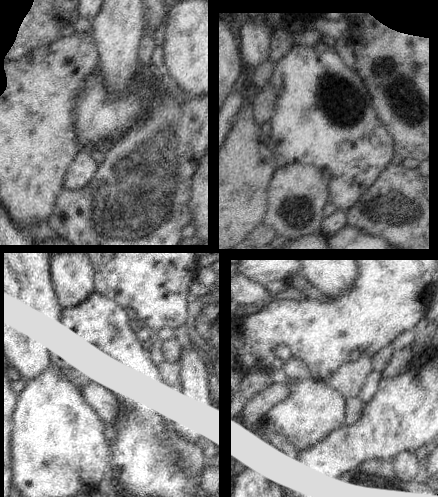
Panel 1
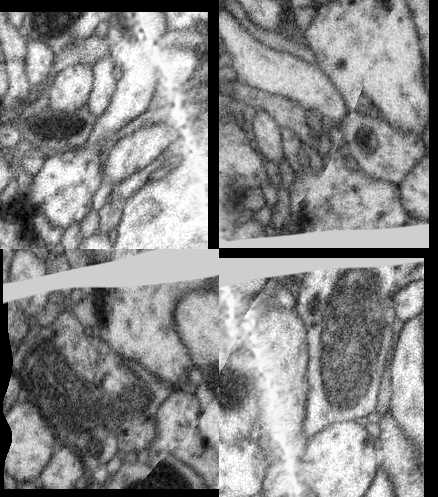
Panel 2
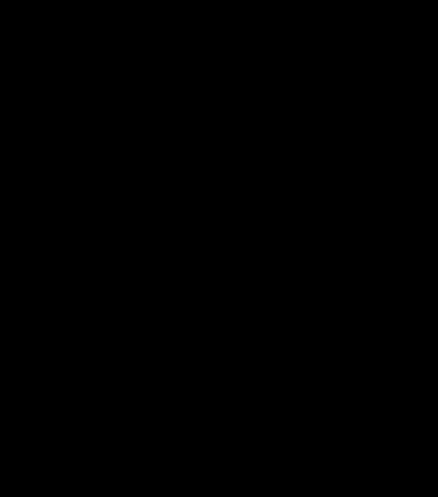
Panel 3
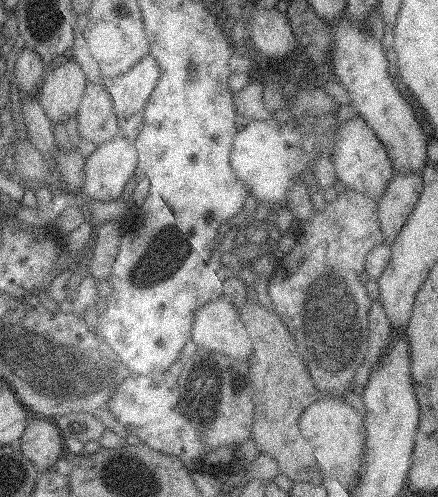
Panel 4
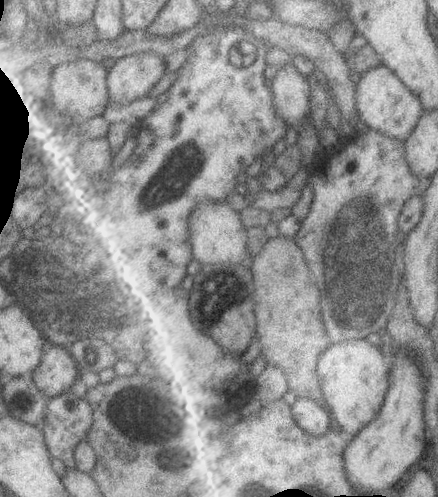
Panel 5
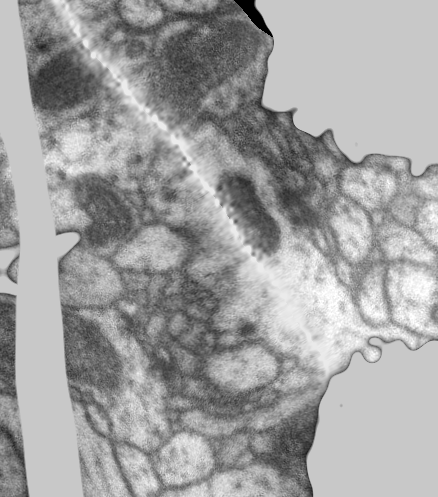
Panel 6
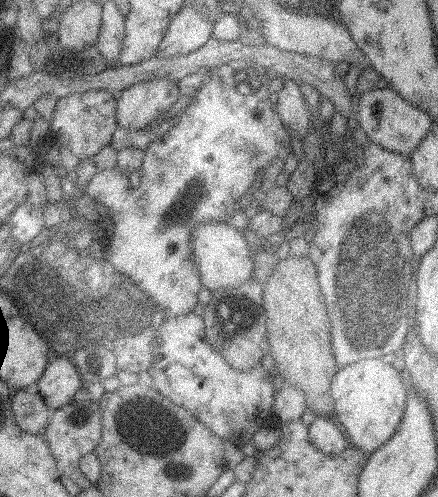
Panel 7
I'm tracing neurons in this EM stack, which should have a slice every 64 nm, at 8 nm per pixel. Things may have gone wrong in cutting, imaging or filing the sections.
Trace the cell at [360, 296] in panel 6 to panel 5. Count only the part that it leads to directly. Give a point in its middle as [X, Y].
[183, 11]

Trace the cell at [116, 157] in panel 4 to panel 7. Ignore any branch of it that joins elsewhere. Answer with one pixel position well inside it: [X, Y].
[139, 105]

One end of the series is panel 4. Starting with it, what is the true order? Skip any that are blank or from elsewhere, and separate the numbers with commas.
4, 6, 5, 7, 2, 1

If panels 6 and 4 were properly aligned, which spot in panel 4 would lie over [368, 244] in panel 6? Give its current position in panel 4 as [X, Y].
[115, 139]

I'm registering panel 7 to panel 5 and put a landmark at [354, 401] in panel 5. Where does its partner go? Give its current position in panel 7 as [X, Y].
[372, 424]

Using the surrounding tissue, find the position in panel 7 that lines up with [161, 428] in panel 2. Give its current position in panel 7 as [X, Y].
[161, 349]

